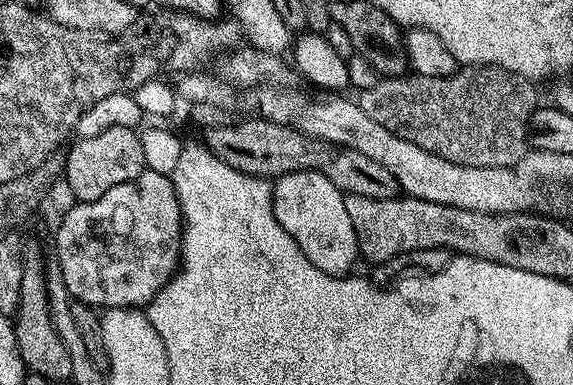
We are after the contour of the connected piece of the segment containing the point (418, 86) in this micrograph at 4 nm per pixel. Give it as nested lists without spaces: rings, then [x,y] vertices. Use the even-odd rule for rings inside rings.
[[[463,65],[451,76],[425,77],[404,73],[380,78],[373,89],[358,92],[357,102],[373,121],[377,121],[377,125],[385,125],[385,129],[394,135],[413,141],[413,145],[440,155],[445,161],[473,167],[514,167],[529,153],[527,130],[537,106],[535,86],[524,75],[500,67]]]

